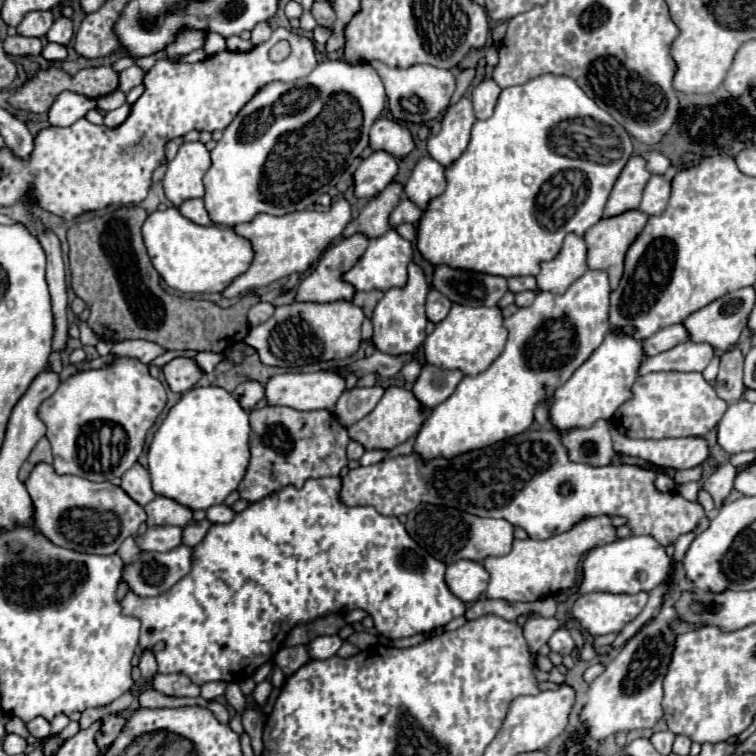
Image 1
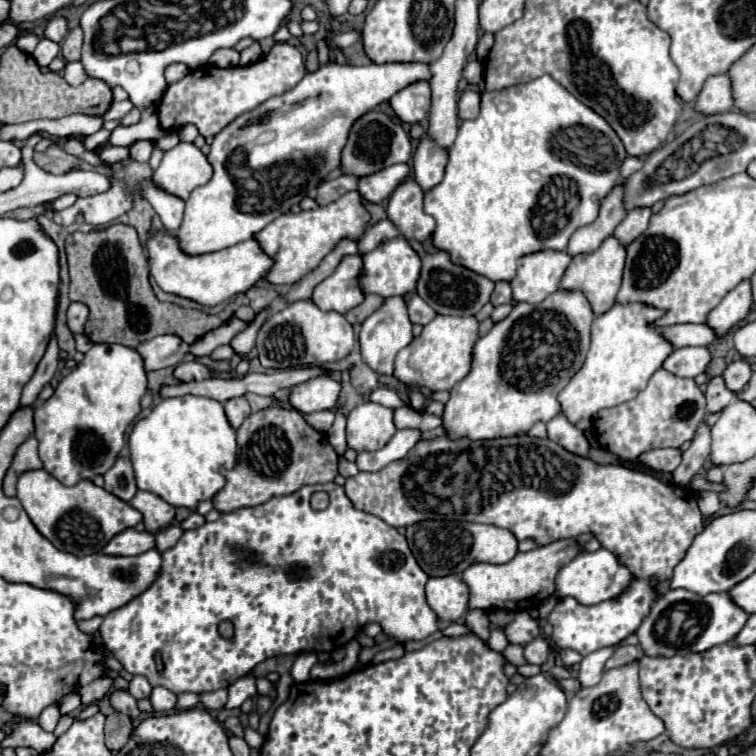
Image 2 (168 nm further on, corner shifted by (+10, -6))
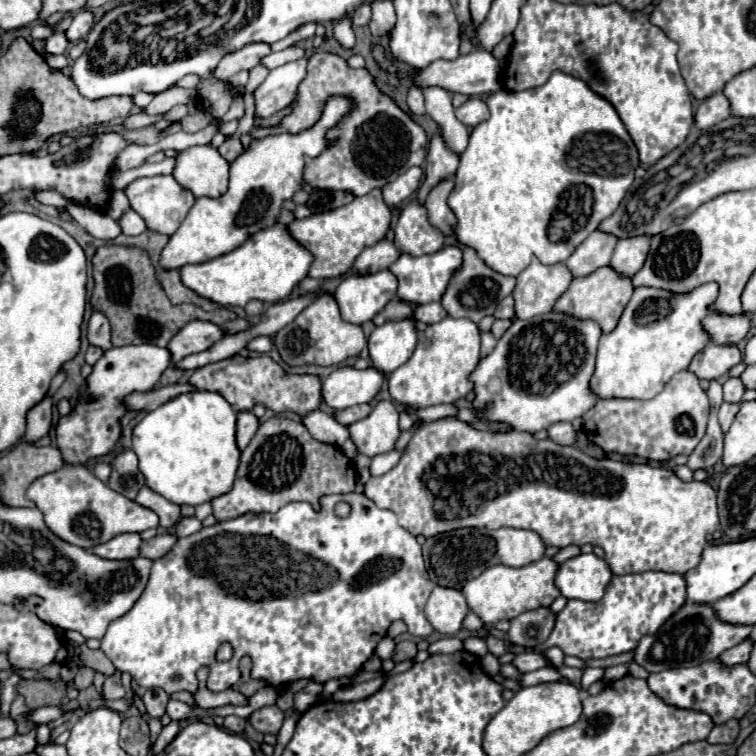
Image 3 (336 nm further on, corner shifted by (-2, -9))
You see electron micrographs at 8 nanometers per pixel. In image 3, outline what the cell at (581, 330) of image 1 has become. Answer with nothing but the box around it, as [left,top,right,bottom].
[472,313,602,433]

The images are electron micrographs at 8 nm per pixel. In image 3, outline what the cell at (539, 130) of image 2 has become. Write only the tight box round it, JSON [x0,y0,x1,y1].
[448,71,640,277]

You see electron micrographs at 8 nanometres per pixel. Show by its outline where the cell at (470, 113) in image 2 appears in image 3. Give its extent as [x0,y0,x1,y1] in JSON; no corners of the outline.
[456,97,488,127]

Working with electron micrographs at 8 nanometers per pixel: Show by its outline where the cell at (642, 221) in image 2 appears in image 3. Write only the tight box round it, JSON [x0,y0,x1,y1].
[608,235,650,279]

